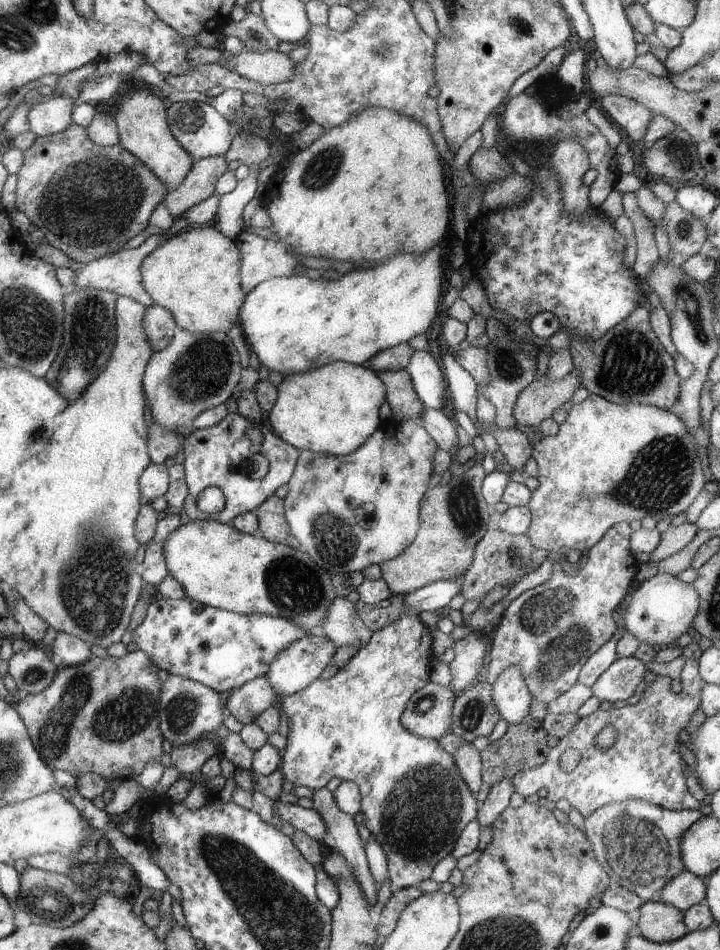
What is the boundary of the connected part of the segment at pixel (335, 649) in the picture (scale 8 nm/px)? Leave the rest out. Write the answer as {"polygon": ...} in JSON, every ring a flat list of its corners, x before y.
{"polygon":[[305,636,303,640,295,642,291,648,283,650,275,662,269,666,267,674,263,678,267,678,273,686,273,690,279,696,293,696,299,694,301,690,305,690,307,686,311,686,317,678,323,678,323,674,327,674,327,670,331,670,331,662,335,662,335,654,339,654,339,646,335,646,329,638,315,638,315,636]]}

